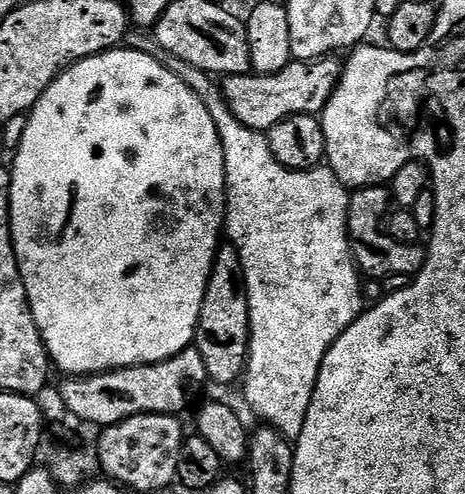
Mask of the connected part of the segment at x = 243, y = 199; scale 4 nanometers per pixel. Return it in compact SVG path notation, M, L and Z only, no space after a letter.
M162 52L159 59L165 64L167 71L171 71L176 77L183 79L183 83L187 83L187 87L191 87L191 91L195 91L195 95L199 95L199 99L203 99L203 107L207 107L207 111L211 111L211 119L215 119L215 131L219 131L219 139L223 143L223 159L225 160L224 232L227 234L228 244L235 246L239 259L243 263L245 290L249 300L249 363L245 367L243 378L245 401L249 404L249 409L255 416L262 417L265 420L262 422L268 428L279 431L279 435L283 435L288 441L296 442L297 437L303 431L303 419L307 419L307 407L311 407L311 395L315 391L315 383L319 379L319 367L323 363L327 351L336 343L339 335L343 335L343 331L347 331L347 327L351 327L351 323L363 309L363 304L361 305L362 274L359 272L354 250L352 248L349 250L349 245L351 246L349 235L350 190L346 189L345 184L328 167L315 169L288 169L283 167L283 163L279 163L279 159L275 159L275 155L271 155L268 136L256 129L249 129L243 123L239 123L239 119L235 119L231 107L227 107L225 96L221 93L220 84L212 76L169 53Z

